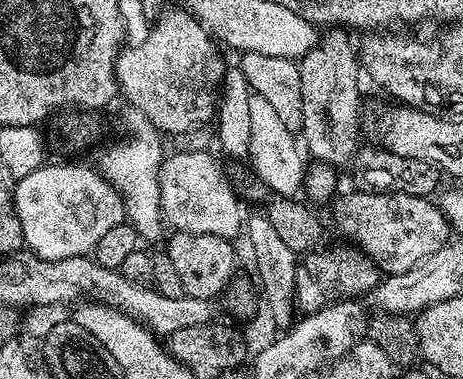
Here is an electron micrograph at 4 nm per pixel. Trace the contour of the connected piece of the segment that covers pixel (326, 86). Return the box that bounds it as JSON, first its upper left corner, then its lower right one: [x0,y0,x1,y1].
[298,29,361,169]

